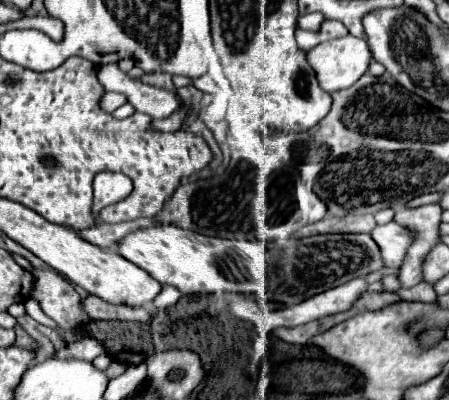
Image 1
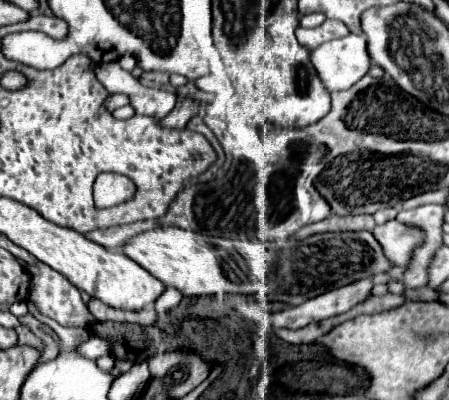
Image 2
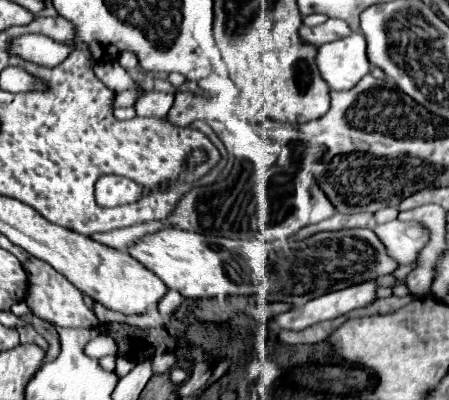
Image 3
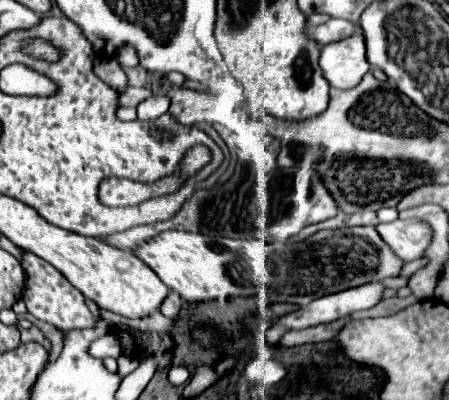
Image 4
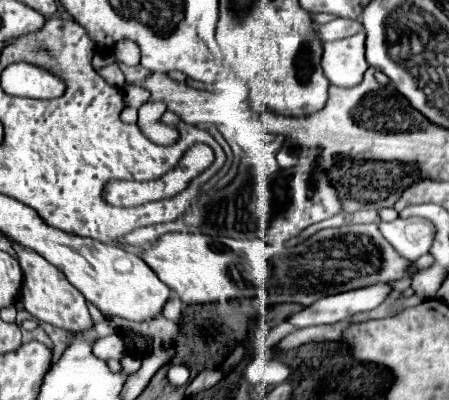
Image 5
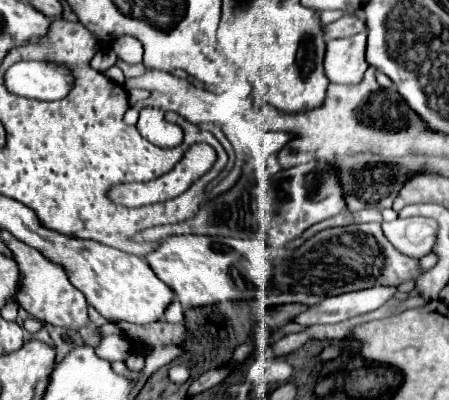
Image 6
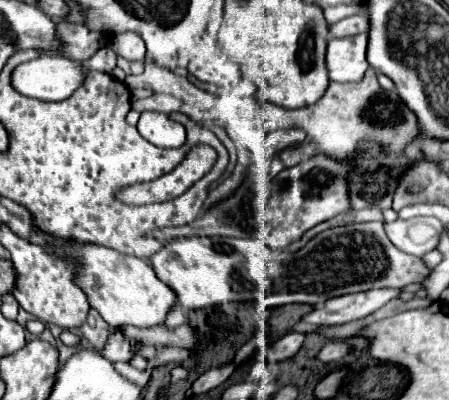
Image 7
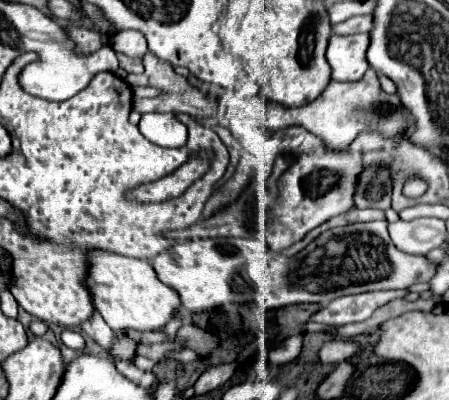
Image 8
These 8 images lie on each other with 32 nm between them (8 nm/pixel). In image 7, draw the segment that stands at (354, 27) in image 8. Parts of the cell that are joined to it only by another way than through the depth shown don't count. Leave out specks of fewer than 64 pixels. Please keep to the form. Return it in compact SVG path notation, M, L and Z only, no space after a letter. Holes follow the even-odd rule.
M362 14L348 16L348 18L328 26L328 38L344 38L344 36L360 34L360 32L368 32L368 18Z

